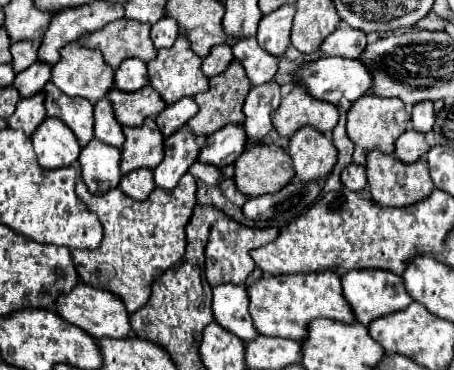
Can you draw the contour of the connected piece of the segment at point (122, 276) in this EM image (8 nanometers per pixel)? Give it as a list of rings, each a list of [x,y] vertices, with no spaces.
[[[184,174],[174,190],[154,188],[148,200],[138,202],[128,198],[120,188],[114,188],[102,196],[90,194],[84,182],[78,180],[76,194],[104,226],[100,248],[72,252],[72,262],[80,274],[80,280],[116,294],[124,300],[128,312],[136,312],[146,306],[152,294],[152,282],[156,282],[164,270],[178,266],[180,258],[184,258],[184,226],[198,204],[196,190],[196,178],[192,174]]]

